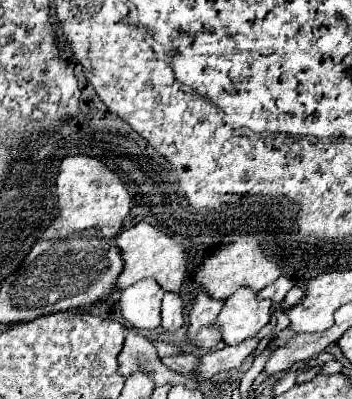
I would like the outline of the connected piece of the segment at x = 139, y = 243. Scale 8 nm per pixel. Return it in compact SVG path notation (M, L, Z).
M139 222L127 230L123 230L117 240L117 248L121 248L123 260L125 260L125 270L117 280L117 290L123 290L131 284L135 284L141 278L155 278L163 290L179 290L185 276L189 274L187 270L187 250L169 234L161 232L157 226L149 222Z

